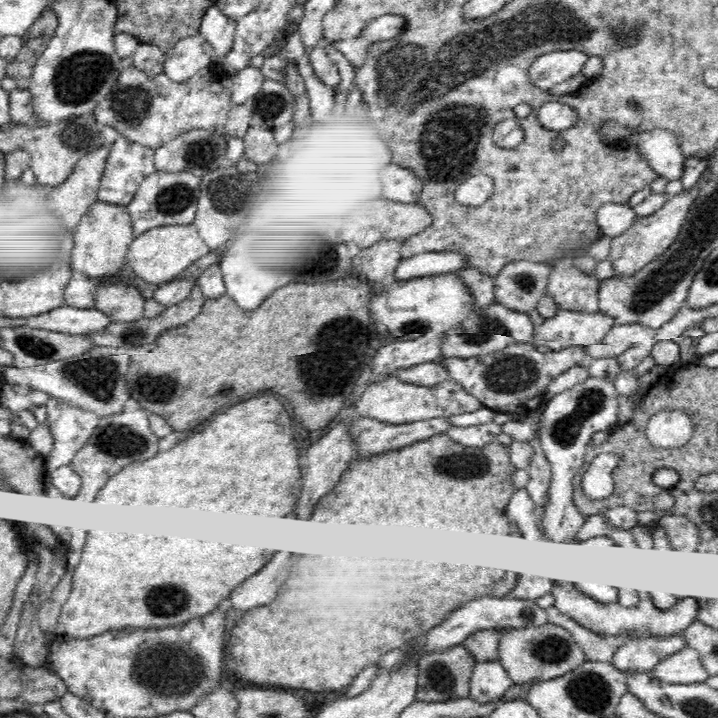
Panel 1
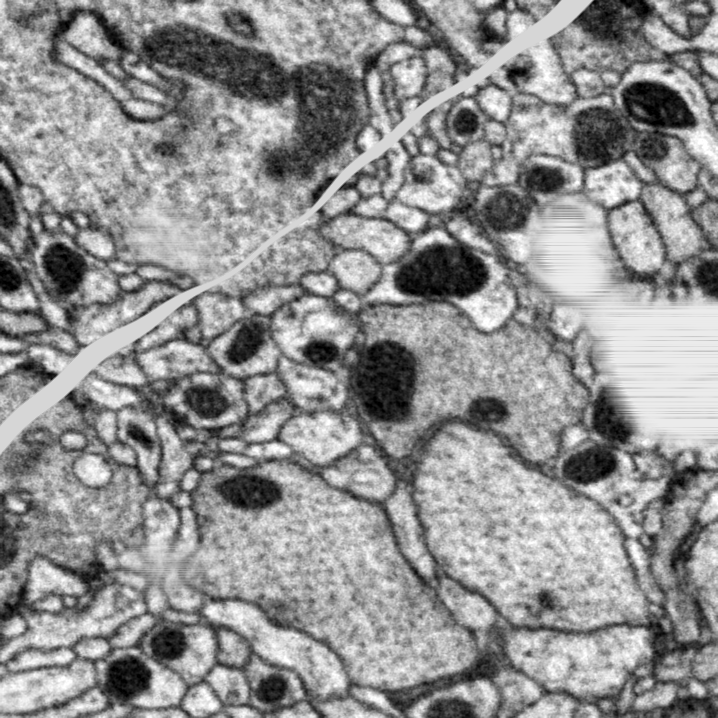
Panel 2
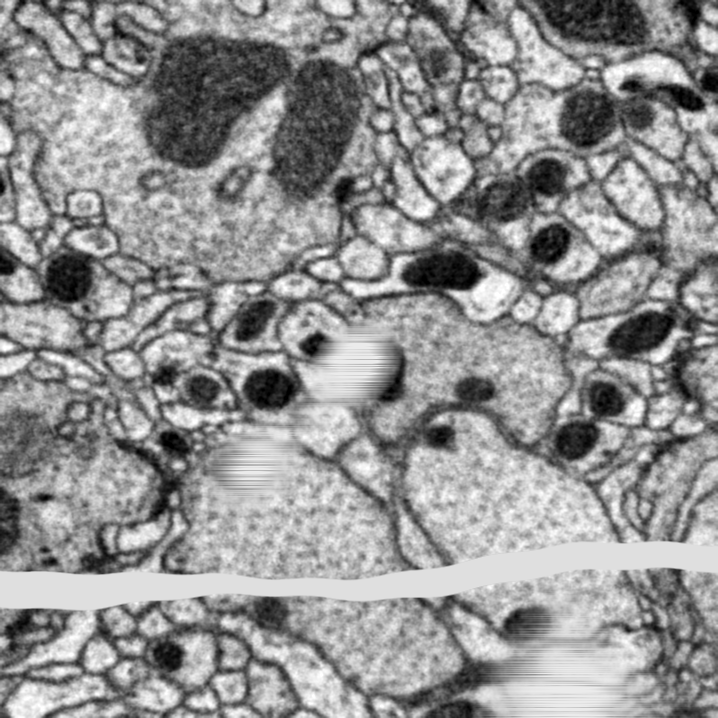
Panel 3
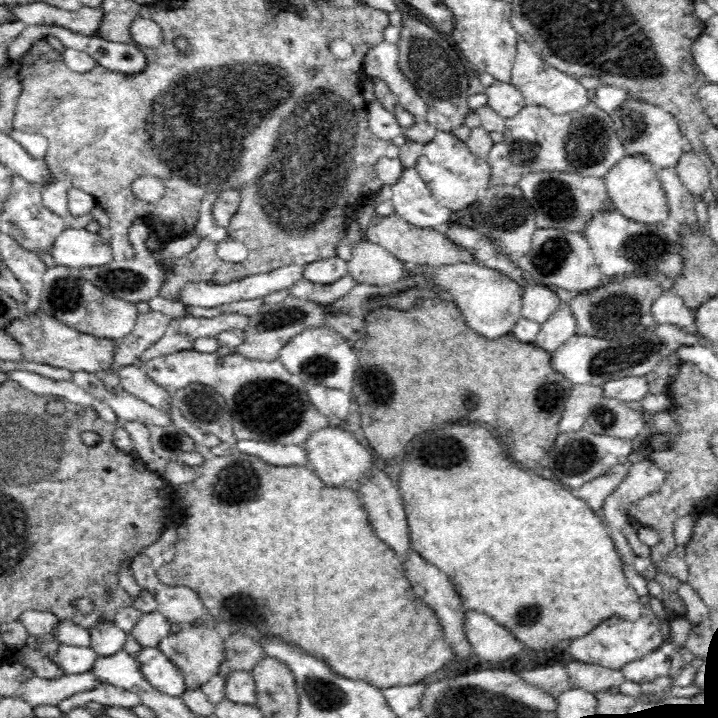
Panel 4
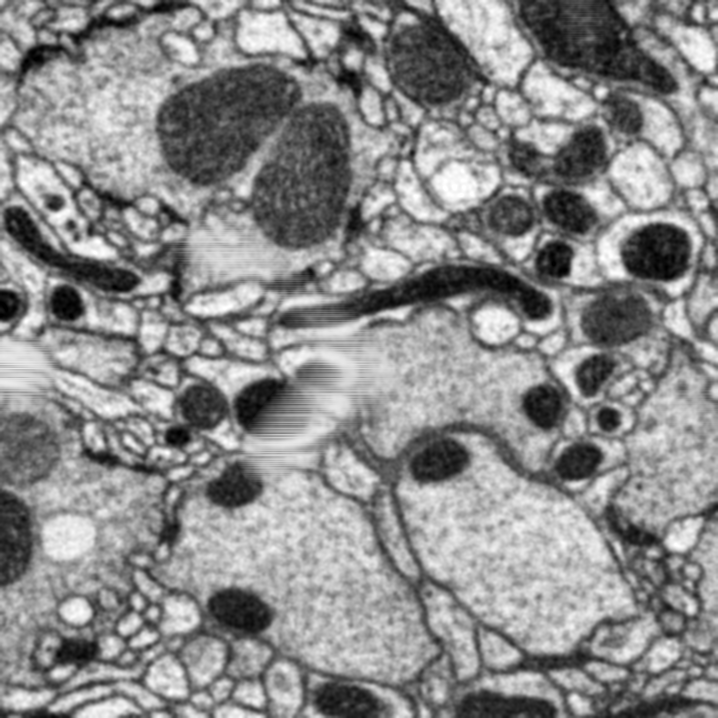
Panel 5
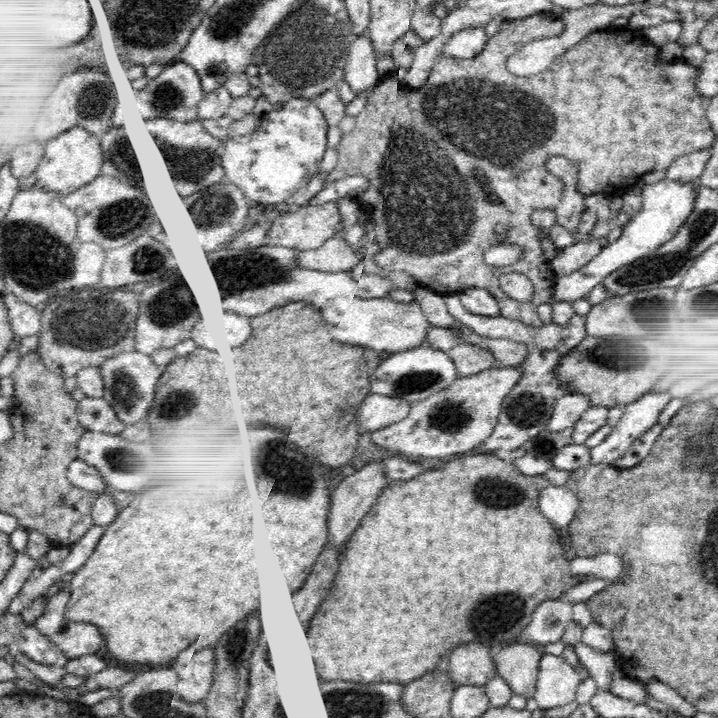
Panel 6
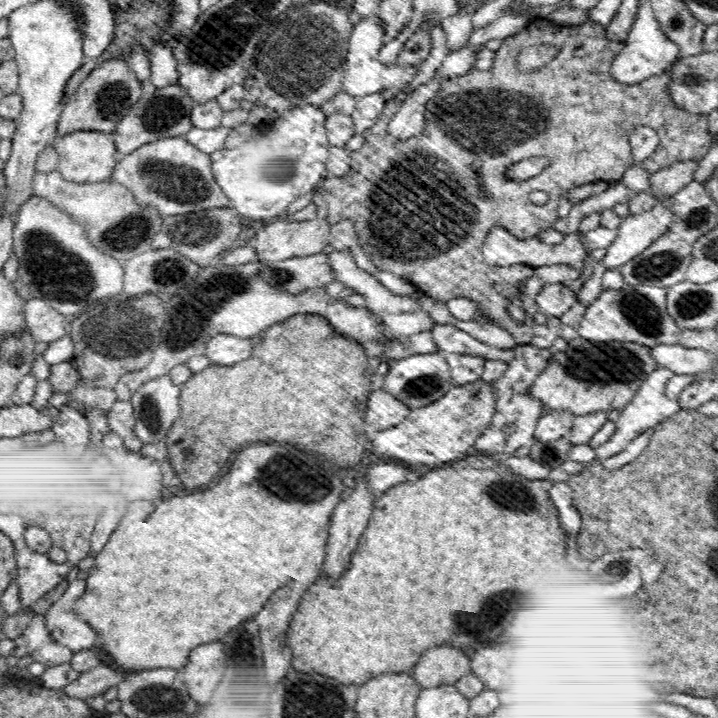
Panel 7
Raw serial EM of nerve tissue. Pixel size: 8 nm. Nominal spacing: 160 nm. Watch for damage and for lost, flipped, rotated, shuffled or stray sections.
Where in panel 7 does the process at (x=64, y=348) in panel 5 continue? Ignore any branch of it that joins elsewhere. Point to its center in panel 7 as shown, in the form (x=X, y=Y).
(x=586, y=377)

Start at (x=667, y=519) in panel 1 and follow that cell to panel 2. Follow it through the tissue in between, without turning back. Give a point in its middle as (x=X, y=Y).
(x=44, y=577)

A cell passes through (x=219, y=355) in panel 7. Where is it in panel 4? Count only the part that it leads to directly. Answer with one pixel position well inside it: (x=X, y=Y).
(x=492, y=303)

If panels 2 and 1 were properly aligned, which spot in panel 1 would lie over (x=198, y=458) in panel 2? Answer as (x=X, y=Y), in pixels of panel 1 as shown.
(x=517, y=433)

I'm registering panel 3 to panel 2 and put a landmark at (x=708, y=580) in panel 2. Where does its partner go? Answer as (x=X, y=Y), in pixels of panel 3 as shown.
(x=701, y=582)

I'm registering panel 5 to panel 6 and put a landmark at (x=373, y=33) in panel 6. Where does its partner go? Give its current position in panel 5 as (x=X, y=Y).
(x=355, y=42)

